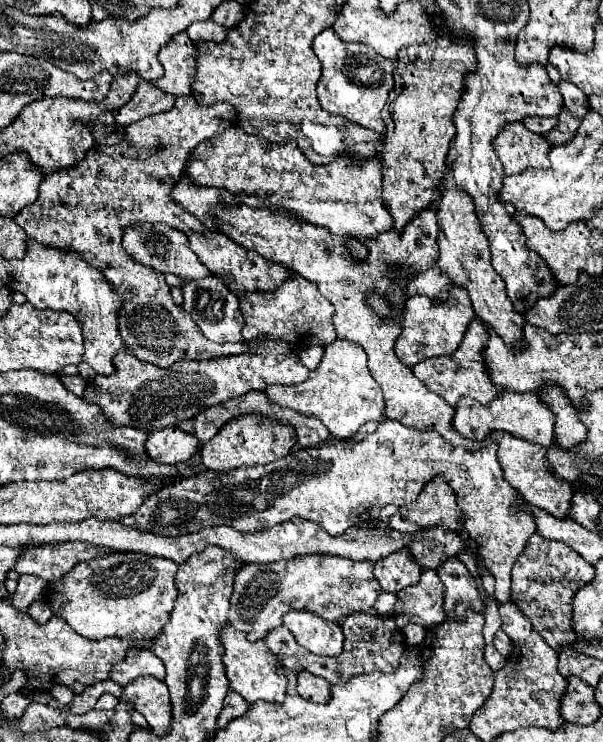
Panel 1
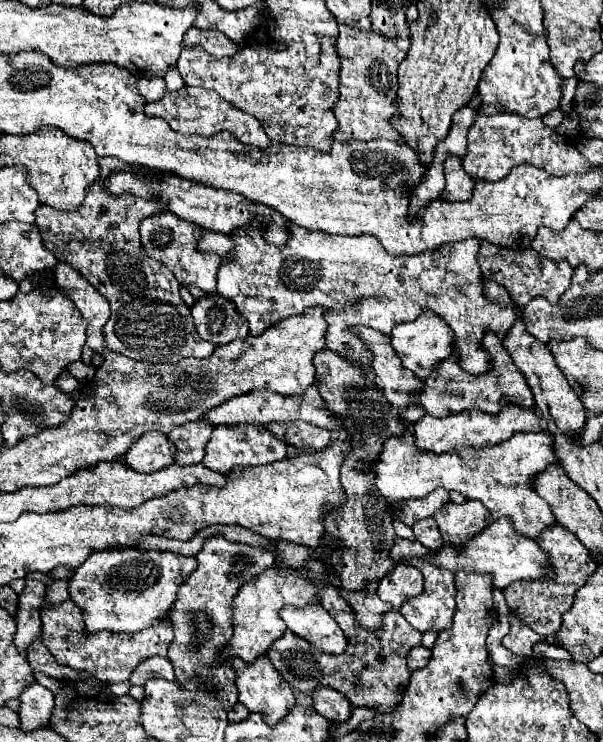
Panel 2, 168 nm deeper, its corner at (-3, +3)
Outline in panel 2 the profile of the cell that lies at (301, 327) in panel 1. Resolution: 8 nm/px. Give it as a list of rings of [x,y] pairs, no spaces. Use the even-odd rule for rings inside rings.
[[[253,221],[245,225],[245,229],[239,229],[237,233],[229,235],[233,239],[233,253],[229,257],[223,257],[221,269],[217,273],[217,295],[229,299],[239,315],[247,319],[249,323],[249,333],[259,335],[271,325],[303,313],[303,309],[313,307],[313,305],[325,305],[331,311],[325,315],[327,319],[327,347],[335,353],[339,353],[345,359],[351,359],[353,363],[359,365],[371,365],[373,363],[373,353],[369,347],[361,341],[361,337],[355,333],[353,327],[365,325],[373,327],[385,335],[391,333],[391,329],[397,323],[403,321],[413,321],[417,319],[425,309],[433,311],[439,315],[451,329],[453,329],[453,355],[457,357],[457,363],[463,371],[469,375],[483,375],[493,369],[489,353],[483,349],[483,337],[487,331],[495,333],[501,341],[513,327],[513,323],[519,317],[519,307],[515,303],[503,305],[497,301],[491,301],[483,293],[483,275],[477,263],[477,253],[479,253],[479,241],[477,239],[467,239],[459,241],[453,245],[443,245],[433,251],[425,251],[419,255],[401,255],[393,257],[389,255],[383,245],[377,241],[373,235],[359,235],[359,237],[349,237],[349,235],[329,235],[321,231],[309,231],[301,229],[293,223],[289,223],[289,241],[285,249],[277,249],[261,237],[261,229],[253,229]],[[359,301],[359,305],[353,309],[353,303]]]

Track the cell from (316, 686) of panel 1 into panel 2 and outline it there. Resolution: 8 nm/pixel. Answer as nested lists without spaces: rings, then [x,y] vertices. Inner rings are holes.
[[[319,687],[313,693],[313,701],[315,701],[315,711],[335,723],[345,723],[351,717],[351,709],[349,709],[349,699],[345,699],[341,693],[337,693],[335,689],[329,687]]]

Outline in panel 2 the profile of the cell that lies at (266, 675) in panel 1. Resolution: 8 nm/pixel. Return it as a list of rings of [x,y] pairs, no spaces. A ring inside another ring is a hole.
[[[265,655],[257,657],[253,665],[245,665],[245,661],[233,659],[233,669],[237,671],[235,683],[239,689],[239,703],[245,705],[251,713],[261,713],[267,725],[275,725],[289,713],[289,709],[293,709],[295,697],[293,697],[291,687],[281,679],[281,675],[275,671],[275,667],[271,665],[271,661]]]

